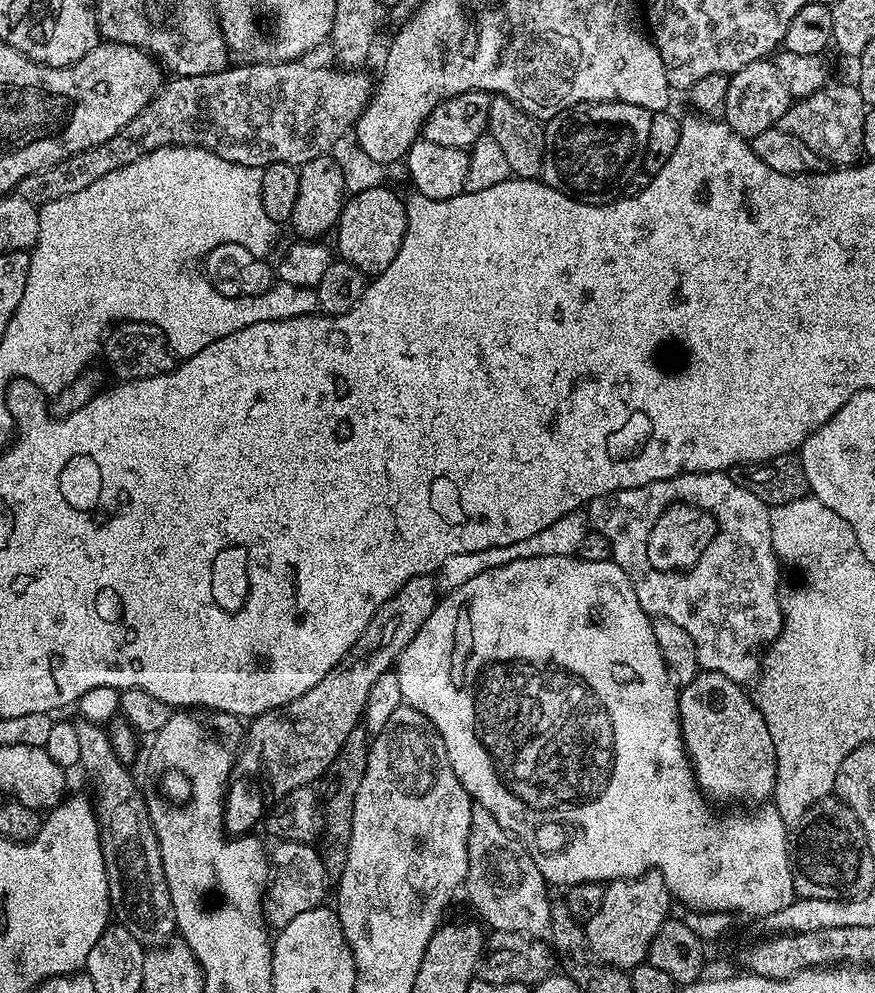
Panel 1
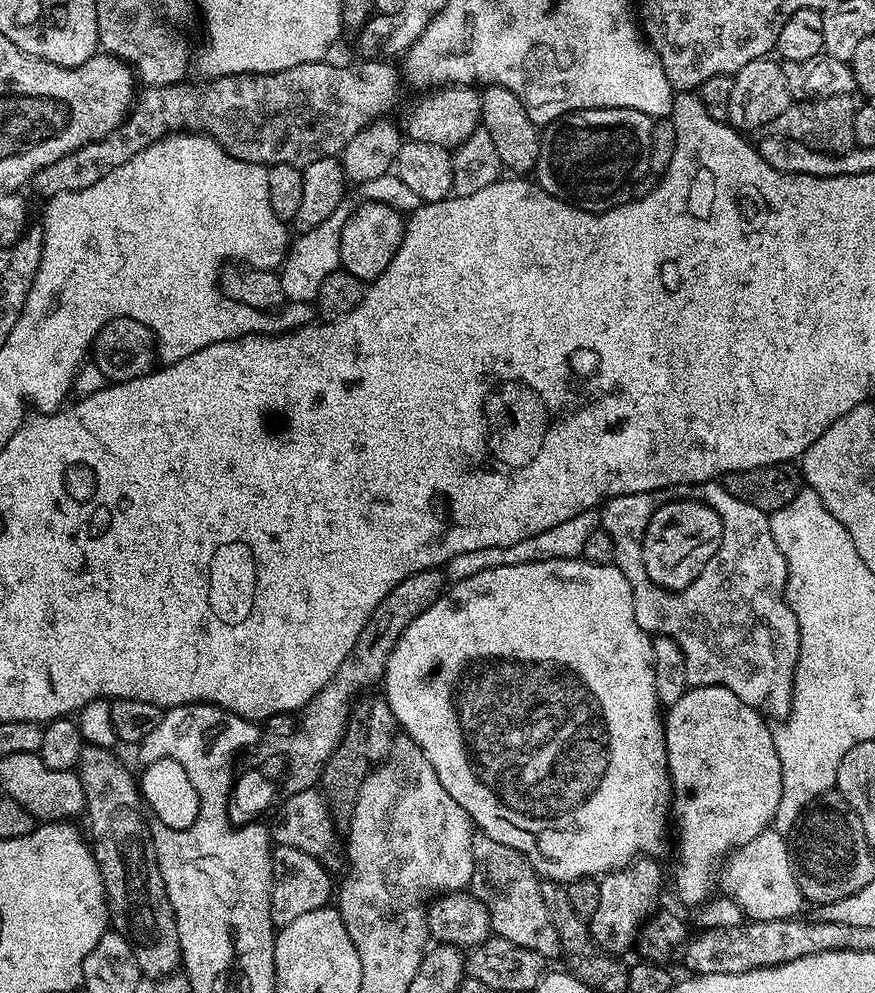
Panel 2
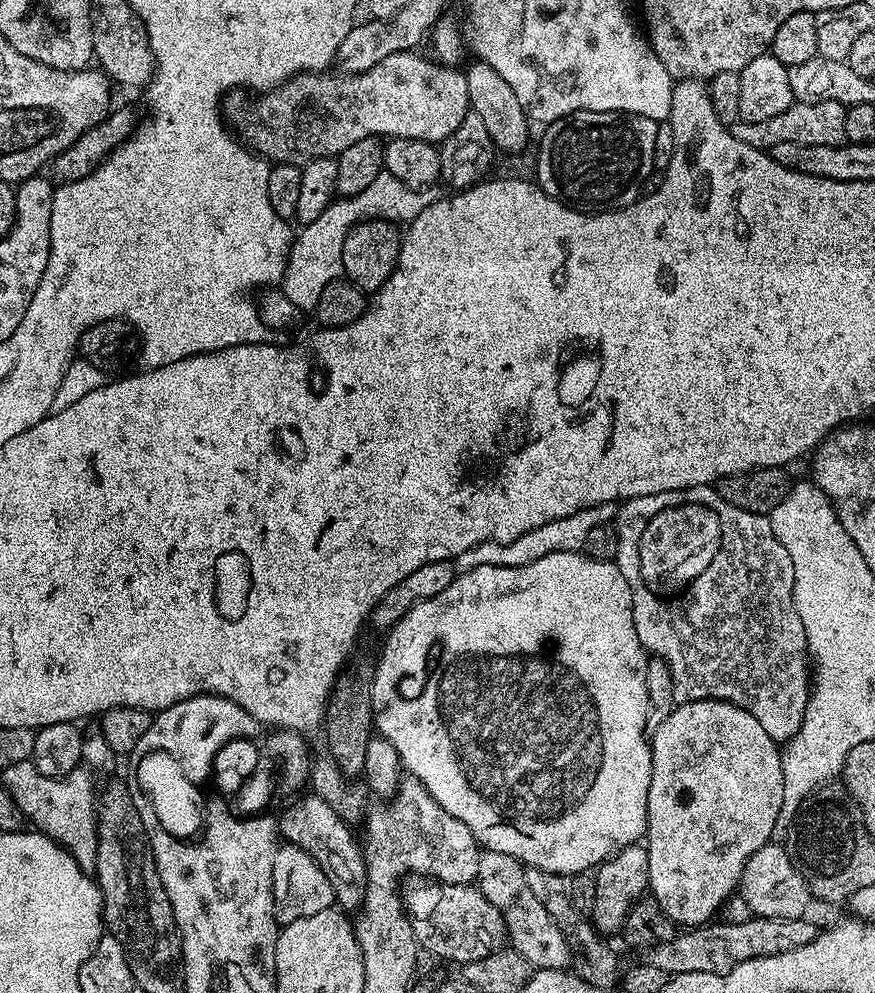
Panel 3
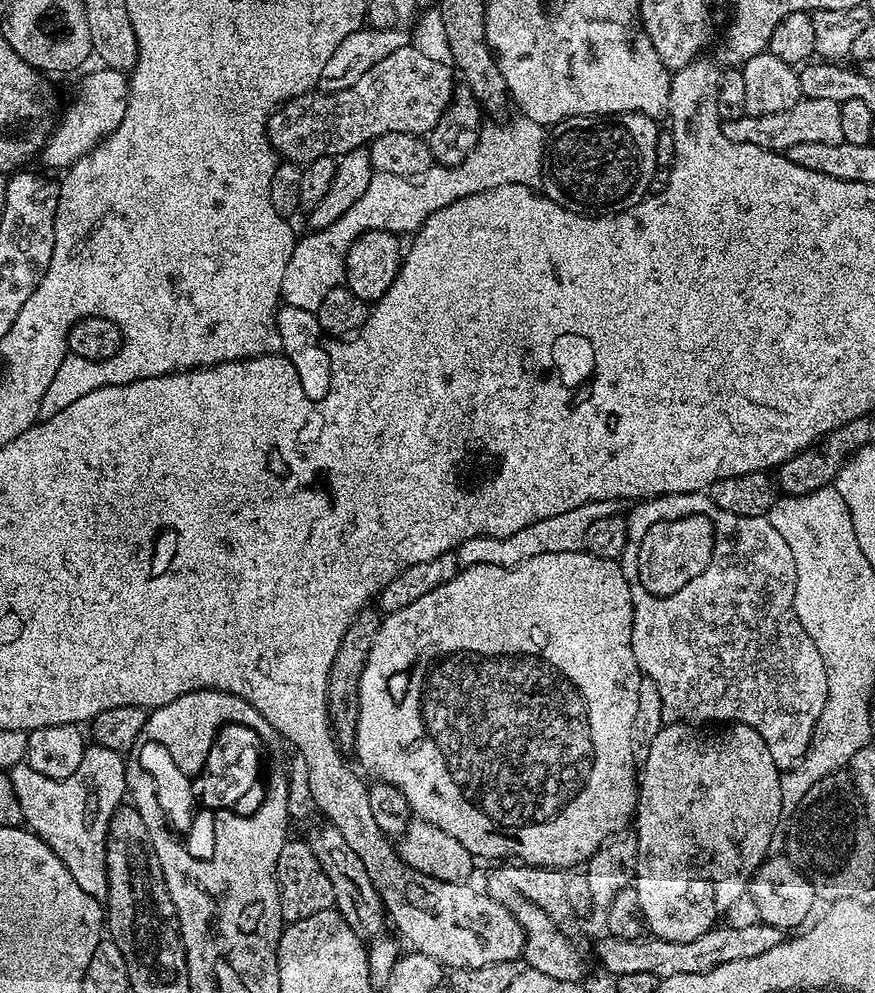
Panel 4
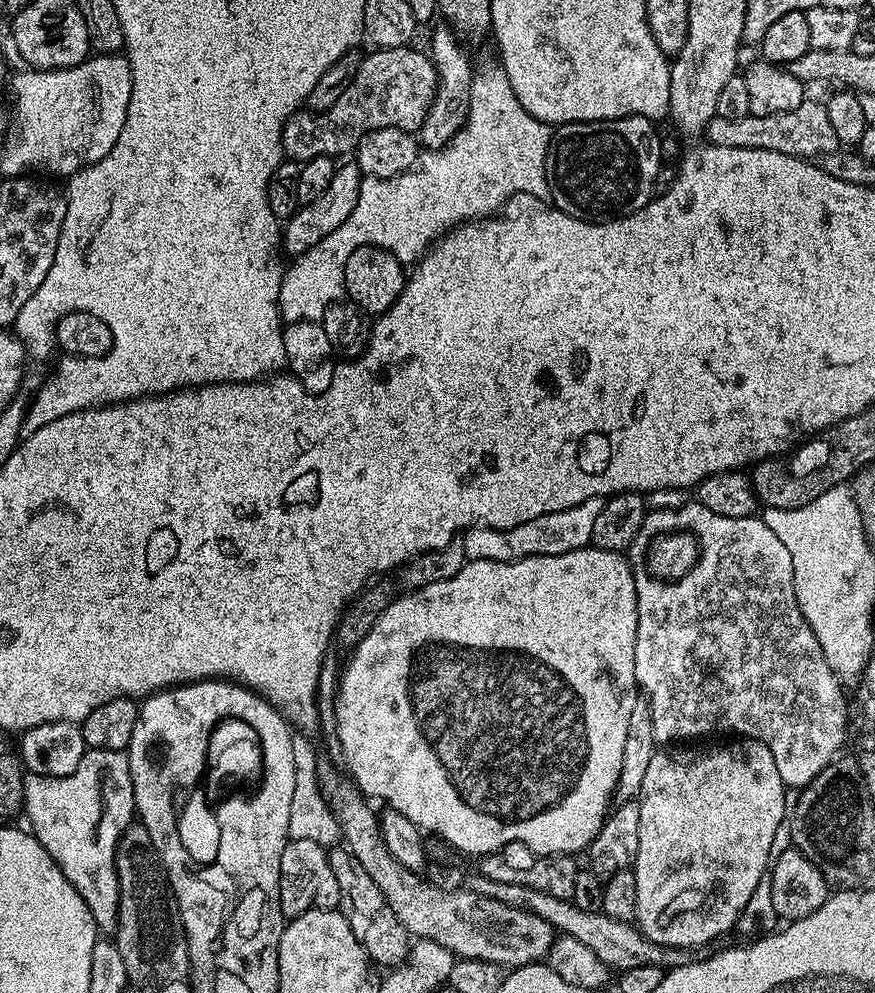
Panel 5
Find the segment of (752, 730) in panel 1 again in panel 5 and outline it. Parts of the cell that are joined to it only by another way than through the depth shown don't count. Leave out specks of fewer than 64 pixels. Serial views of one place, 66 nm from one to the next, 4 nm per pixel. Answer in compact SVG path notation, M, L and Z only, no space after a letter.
M740 738L737 744L720 744L717 748L692 748L696 746L672 746L667 750L657 750L650 758L650 766L646 770L646 778L642 778L638 803L640 817L638 818L638 854L634 871L636 873L636 899L635 899L635 927L639 928L641 935L655 944L667 948L683 948L693 950L724 936L728 931L737 927L737 920L743 908L751 900L755 887L770 868L773 859L772 847L776 844L776 835L780 832L780 823L785 823L786 808L784 812L784 795L786 789L782 782L782 774L778 774L778 765L774 763L774 754L762 742Z

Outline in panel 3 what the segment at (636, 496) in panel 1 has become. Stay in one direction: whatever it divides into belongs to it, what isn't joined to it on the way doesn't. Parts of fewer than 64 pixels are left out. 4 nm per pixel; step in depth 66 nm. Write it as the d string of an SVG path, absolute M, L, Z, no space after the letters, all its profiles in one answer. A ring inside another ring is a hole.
M712 486L654 494L650 504L649 508L636 508L640 506L628 502L619 505L619 531L616 533L618 554L614 561L630 586L634 630L638 630L644 651L668 663L676 704L695 700L725 700L754 714L762 730L766 730L772 740L791 740L794 734L798 734L806 714L810 695L810 657L806 630L794 606L794 562L790 562L786 546L778 542L771 519L747 512L738 506L730 506L730 502L723 500L719 491ZM686 500L706 501L718 510L724 524L724 552L720 552L720 560L716 560L716 564L711 564L712 580L704 580L700 574L700 584L688 592L688 600L676 600L676 604L660 604L660 600L652 600L652 596L648 596L640 583L636 540L646 527L646 522L657 516L655 508Z

